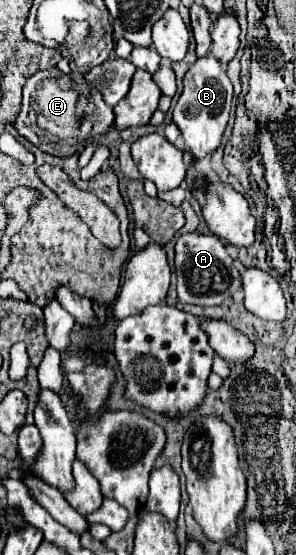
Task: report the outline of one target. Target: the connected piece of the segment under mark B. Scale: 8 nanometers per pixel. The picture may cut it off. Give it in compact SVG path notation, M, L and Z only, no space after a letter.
M207 54L205 58L199 58L191 66L191 70L185 74L183 84L185 84L183 94L173 110L173 124L181 130L181 136L185 140L183 152L189 154L195 162L199 162L207 154L215 152L221 144L221 138L229 120L233 86L225 74L225 66L211 54Z

